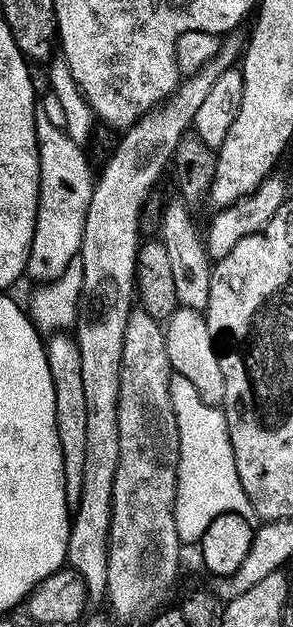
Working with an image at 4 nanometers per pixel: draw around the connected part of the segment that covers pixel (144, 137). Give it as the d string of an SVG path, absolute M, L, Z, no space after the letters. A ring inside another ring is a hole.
M237 37L222 42L221 51L212 63L199 73L188 76L176 93L122 134L125 136L118 141L117 148L110 153L105 168L99 171L93 184L79 252L83 263L83 285L75 324L79 365L83 365L83 393L87 393L87 457L83 465L81 499L71 515L67 556L68 566L77 571L85 583L86 600L90 606L102 604L107 597L109 522L113 512L115 469L119 465L117 394L127 317L135 301L141 210L145 207L149 190L170 166L179 141L192 128L195 113L199 113L199 105L203 105L211 85L215 85L217 78L238 62L243 43L233 38Z

